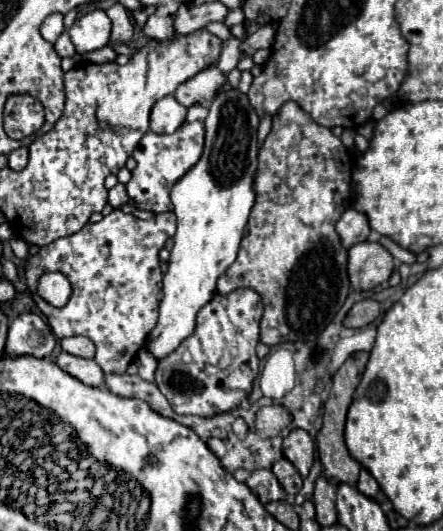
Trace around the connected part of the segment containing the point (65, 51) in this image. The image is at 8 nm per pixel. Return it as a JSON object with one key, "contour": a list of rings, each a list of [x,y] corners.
{"contour":[[[65,28],[65,32],[59,36],[59,40],[55,42],[55,52],[57,52],[61,58],[65,58],[65,56],[73,56],[73,54],[75,54],[75,46],[73,46],[71,40],[69,40],[69,32],[67,32],[67,28]]]}

